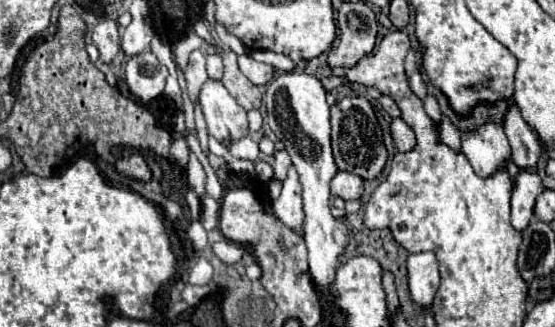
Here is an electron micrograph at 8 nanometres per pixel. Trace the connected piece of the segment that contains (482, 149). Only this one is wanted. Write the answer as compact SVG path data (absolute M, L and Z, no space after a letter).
M485 123L479 131L465 133L461 141L463 155L479 177L495 175L499 169L505 169L511 159L511 147L501 125Z

